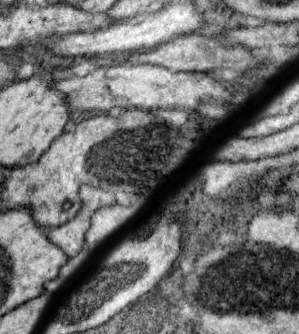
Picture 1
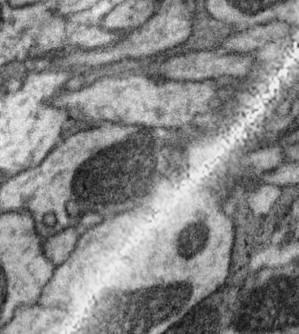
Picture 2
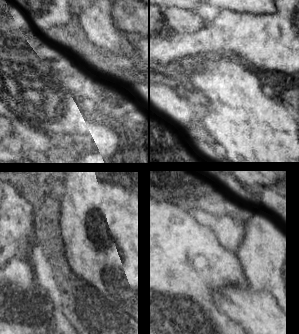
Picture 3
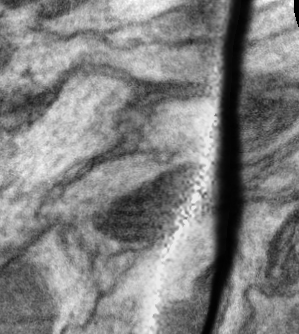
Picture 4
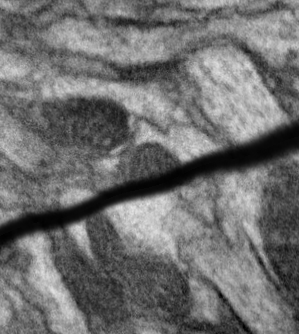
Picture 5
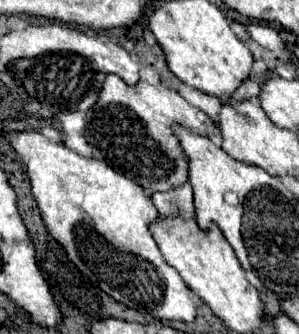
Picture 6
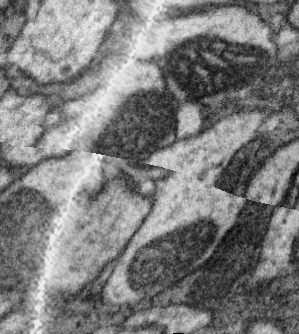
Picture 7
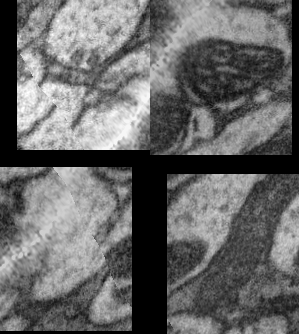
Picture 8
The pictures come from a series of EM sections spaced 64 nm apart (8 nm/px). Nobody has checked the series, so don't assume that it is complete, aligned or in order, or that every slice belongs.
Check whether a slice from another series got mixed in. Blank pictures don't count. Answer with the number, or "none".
none

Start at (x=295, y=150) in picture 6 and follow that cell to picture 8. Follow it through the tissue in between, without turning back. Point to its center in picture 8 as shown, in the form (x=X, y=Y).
(x=64, y=136)

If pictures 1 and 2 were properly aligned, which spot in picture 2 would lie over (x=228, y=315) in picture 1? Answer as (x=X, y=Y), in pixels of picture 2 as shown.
(x=261, y=332)

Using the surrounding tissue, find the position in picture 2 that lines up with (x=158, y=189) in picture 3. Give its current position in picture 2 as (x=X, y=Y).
(x=137, y=198)

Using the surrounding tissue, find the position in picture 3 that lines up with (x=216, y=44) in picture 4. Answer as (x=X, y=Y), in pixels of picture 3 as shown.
(x=96, y=25)

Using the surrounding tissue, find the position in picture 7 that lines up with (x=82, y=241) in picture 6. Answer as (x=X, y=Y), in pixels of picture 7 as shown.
(x=210, y=234)

